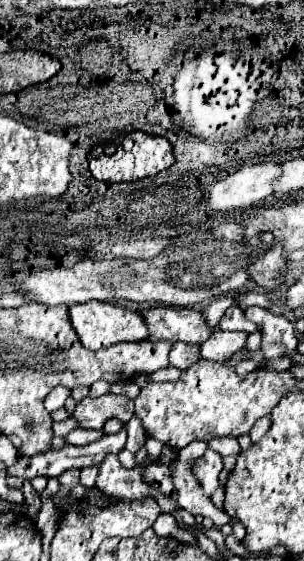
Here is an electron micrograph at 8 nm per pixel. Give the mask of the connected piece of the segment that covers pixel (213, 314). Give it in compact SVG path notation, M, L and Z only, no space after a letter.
M224 297L224 299L216 299L216 301L212 301L204 311L202 311L202 315L204 315L204 319L207 320L207 323L211 328L216 328L220 321L220 317L224 315L224 311L228 309L228 307L232 307L236 301L234 301L234 297Z

